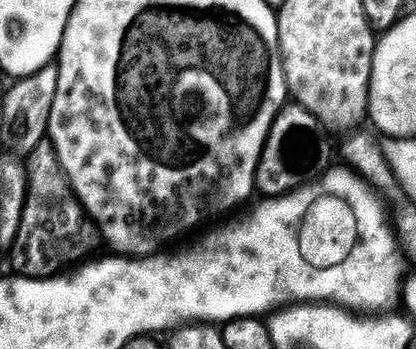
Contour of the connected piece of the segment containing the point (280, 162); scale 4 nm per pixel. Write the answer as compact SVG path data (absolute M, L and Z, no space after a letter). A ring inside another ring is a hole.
M284 106L269 129L269 137L259 158L255 174L256 192L269 199L279 199L320 178L328 166L327 147L323 144L322 134L319 124L305 108Z

